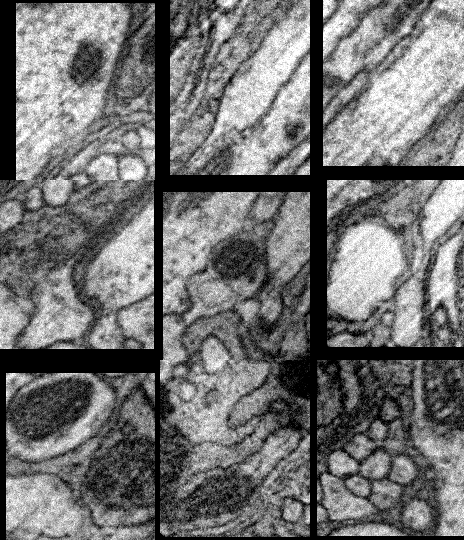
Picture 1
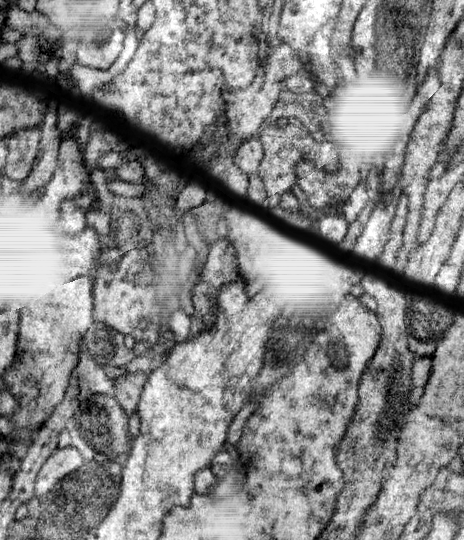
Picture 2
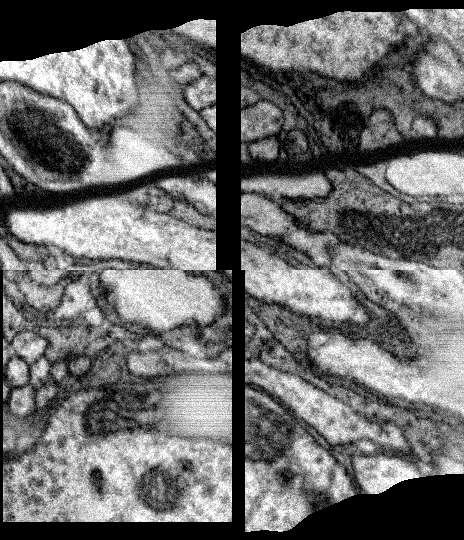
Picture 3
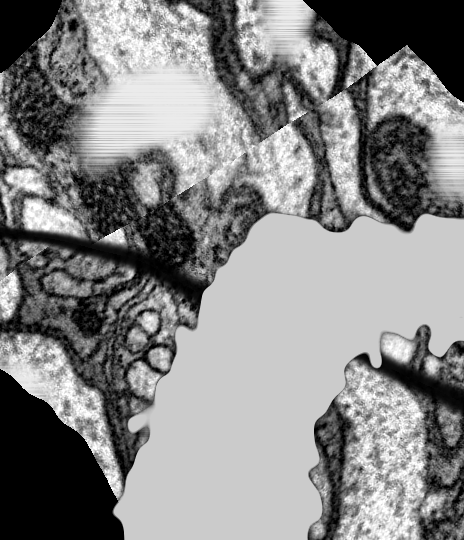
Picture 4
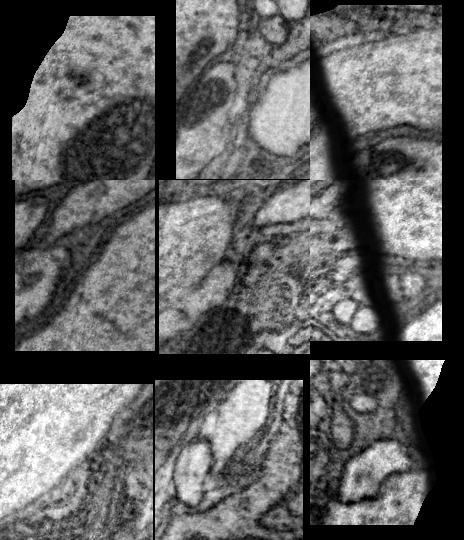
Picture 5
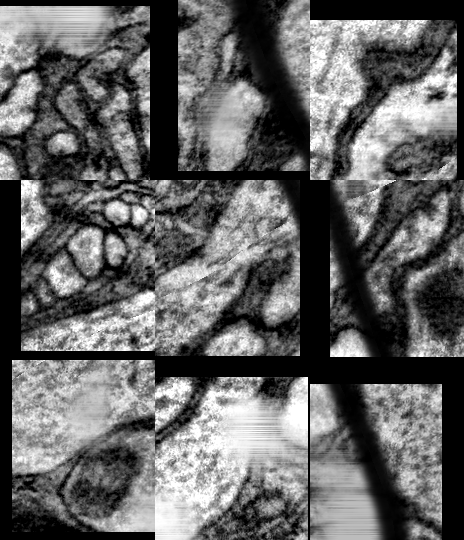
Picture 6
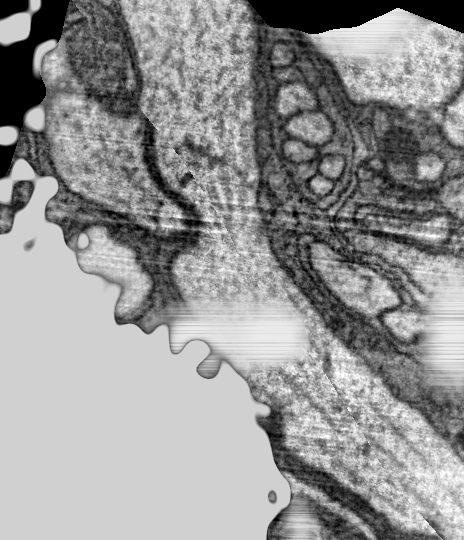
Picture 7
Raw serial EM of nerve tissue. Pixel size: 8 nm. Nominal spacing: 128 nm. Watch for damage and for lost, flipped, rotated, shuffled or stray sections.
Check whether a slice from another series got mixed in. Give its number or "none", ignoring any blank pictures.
2

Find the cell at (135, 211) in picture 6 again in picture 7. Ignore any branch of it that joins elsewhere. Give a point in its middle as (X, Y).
(319, 186)

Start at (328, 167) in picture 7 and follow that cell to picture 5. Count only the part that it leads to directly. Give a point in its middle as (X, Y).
(365, 320)

